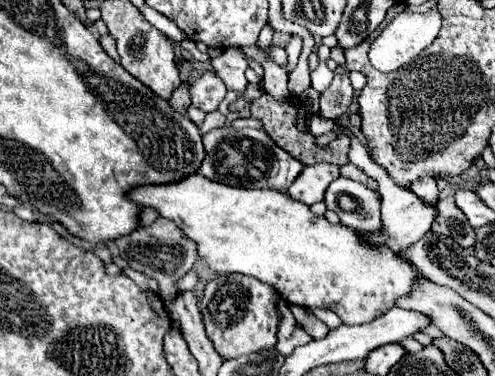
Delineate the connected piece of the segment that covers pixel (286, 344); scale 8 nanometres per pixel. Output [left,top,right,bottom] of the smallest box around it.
[275,299,307,356]

